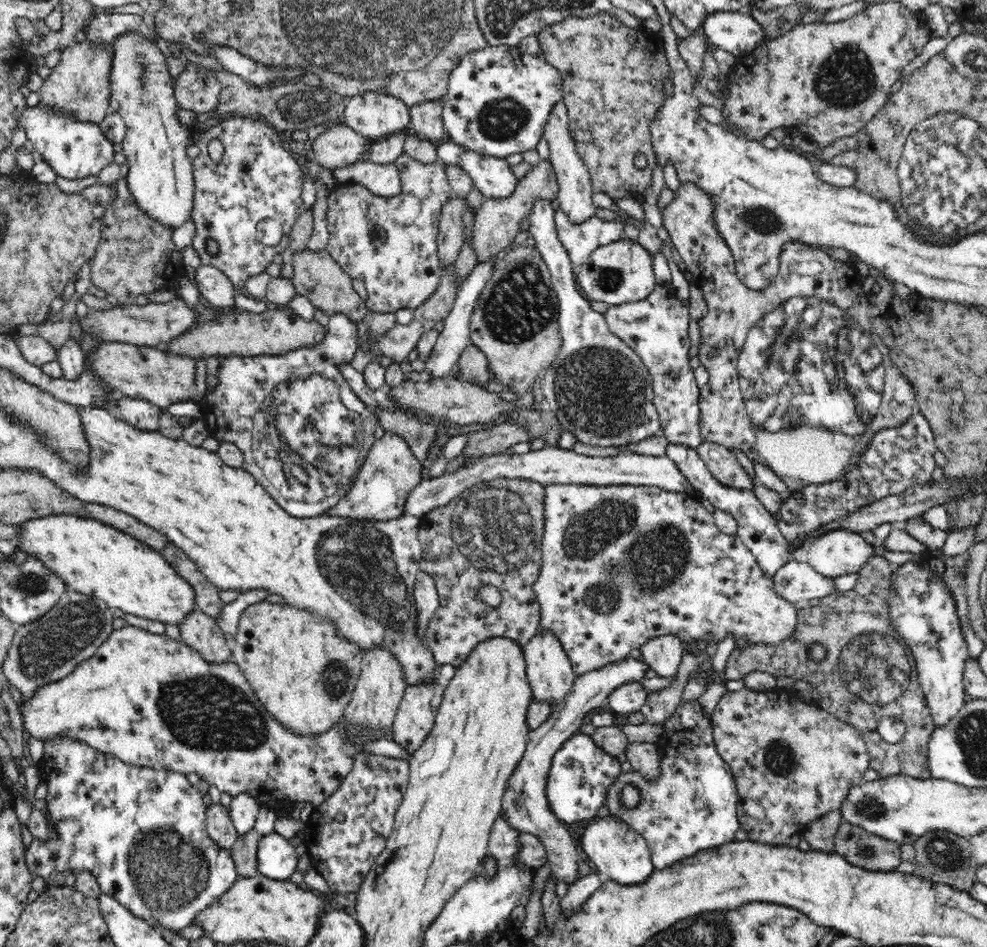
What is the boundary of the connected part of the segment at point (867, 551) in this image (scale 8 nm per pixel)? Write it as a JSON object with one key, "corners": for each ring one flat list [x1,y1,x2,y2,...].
{"corners":[[839,529,828,531,813,539,806,550,806,562,815,568,816,572,833,579,836,576,858,572,874,554,874,545,866,542,860,533]]}

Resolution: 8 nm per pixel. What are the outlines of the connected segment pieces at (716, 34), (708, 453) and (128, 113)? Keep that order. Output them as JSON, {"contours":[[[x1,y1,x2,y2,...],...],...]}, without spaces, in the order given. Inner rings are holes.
{"contours":[[[721,11,704,18,700,30,715,48,737,58,750,54,765,38,760,24,746,11]],[[703,442,695,449,719,484,726,488,754,492,755,484,750,473,740,465,729,448,716,443]],[[144,28,122,32,111,43,111,50,109,112,118,113,126,123,127,131,121,142,128,166,126,184,144,215,164,226,172,227,172,230,180,228,185,222,192,221,194,165,186,150,195,141,195,128,187,127,181,122,181,113,184,110,175,97,175,82,168,70,167,58]]]}

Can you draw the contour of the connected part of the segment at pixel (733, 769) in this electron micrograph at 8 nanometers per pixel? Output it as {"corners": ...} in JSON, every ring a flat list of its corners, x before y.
{"corners":[[744,687,738,692,726,692,717,702,716,708,711,714,711,725,713,729,714,747,718,755,728,765,728,769,734,775,736,790,738,791,737,813,741,829,746,831,747,838,754,842,764,844,784,845,792,834,802,834,807,824,839,808,842,800,853,786,860,785,863,781,863,774,870,768,870,755,867,744,862,734,847,722,836,718,833,714,826,712,817,702,806,702,795,691,758,692]]}

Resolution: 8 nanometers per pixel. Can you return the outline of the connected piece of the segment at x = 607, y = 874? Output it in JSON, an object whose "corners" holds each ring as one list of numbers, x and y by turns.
{"corners":[[619,816,597,817,581,835,582,850,604,879,624,885,640,884,655,870,646,839]]}

